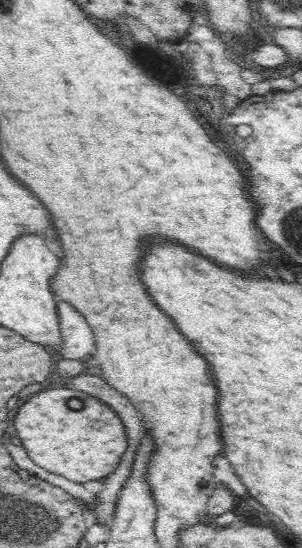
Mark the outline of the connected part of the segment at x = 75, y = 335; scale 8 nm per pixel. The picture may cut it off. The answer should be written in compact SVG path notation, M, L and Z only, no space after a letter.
M57 301L57 315L62 337L61 358L81 360L94 353L94 338L84 316L68 302Z

